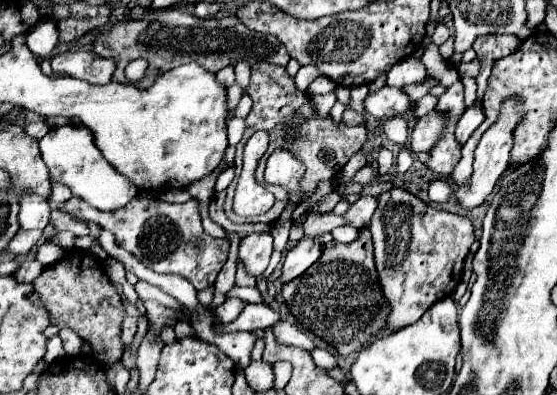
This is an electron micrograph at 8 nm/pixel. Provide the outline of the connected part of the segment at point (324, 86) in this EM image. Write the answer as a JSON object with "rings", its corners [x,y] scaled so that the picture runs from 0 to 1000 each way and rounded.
{"rings":[[[585,192],[566,200],[553,220],[553,233],[560,238],[585,238],[603,220],[601,208]]]}

